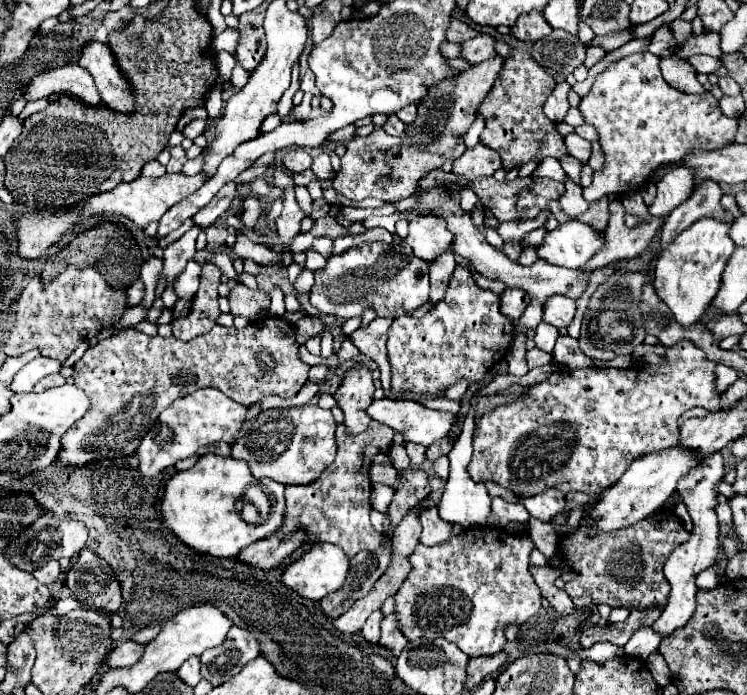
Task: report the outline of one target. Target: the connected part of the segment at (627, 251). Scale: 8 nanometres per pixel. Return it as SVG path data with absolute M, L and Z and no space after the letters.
M612 194L608 197L610 210L610 224L606 228L606 246L588 260L586 268L596 270L606 266L608 262L622 260L622 258L636 258L640 252L646 250L648 242L656 234L662 224L662 218L654 216L648 224L640 224L636 228L628 228L624 224L624 208L620 197Z

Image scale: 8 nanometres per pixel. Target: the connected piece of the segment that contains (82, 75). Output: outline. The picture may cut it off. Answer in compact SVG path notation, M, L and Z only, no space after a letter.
M70 62L62 68L44 72L40 76L34 76L32 82L28 84L26 98L38 100L38 98L46 98L56 92L76 96L78 100L92 104L92 106L102 102L96 86L94 86L92 76L84 68L80 68L76 62Z

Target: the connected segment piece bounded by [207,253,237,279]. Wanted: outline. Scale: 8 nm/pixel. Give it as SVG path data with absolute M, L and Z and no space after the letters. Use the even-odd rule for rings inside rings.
M218 253L215 254L211 259L209 259L207 262L213 263L216 266L220 268L222 273L228 278L228 279L234 279L237 276L237 273L233 267L232 260L230 259L229 255L227 253Z

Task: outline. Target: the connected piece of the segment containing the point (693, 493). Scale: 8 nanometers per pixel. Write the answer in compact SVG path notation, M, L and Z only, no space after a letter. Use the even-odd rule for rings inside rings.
M716 452L704 460L704 468L692 470L686 478L680 480L680 484L676 488L694 522L694 530L692 530L692 538L686 544L682 544L680 548L676 548L664 564L664 574L666 574L666 580L670 582L672 590L670 590L666 608L662 610L660 618L652 626L660 634L662 640L672 636L672 632L676 628L682 628L688 622L688 618L694 614L696 576L698 576L698 572L702 572L704 568L708 568L716 562L720 542L718 542L718 520L716 520L714 508L716 508L716 494L718 494L716 484L722 480L722 476L724 476L724 462L722 462L722 454Z

